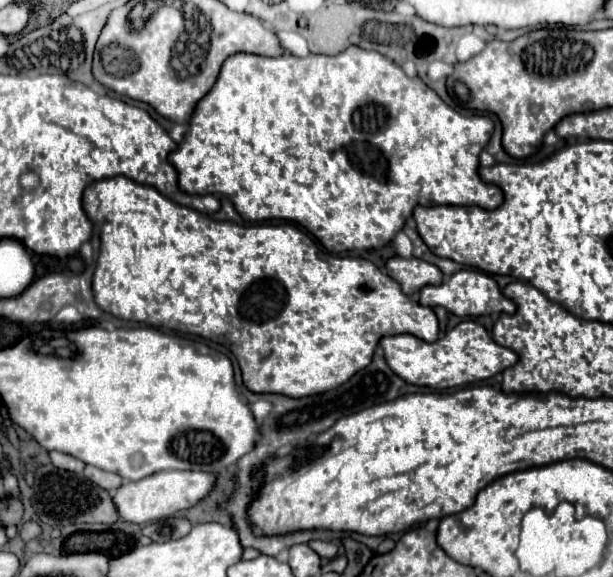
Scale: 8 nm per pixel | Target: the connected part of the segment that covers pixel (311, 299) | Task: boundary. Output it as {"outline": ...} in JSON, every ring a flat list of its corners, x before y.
{"outline":[[113,177,113,179,101,179,91,183,85,193,83,193,83,209,89,215,93,223,99,223,101,227,101,251,97,259,97,269,93,275,93,295,95,303,127,321,139,321,139,323,149,323,153,327,163,327,177,331,181,335,197,335,207,341,225,345,237,359,241,375,243,375,243,385,253,391,253,393,275,393,275,395,285,395,285,397,309,397,317,393,325,393,331,389,337,389,345,381,349,381,359,369,365,369,371,363,371,357,385,335,399,335,399,333,411,333,427,343,437,341,439,335,439,323,431,307,423,307,419,303,411,303,407,295,403,295,401,287,397,281,393,281,389,275,381,273,371,261,359,259,359,257,339,257,333,255,325,249,319,247,307,233,303,233,299,227,283,223,283,225,249,225,241,227,231,221,213,221,207,215,177,205,175,201,163,197,157,189,139,185,127,177]]}

